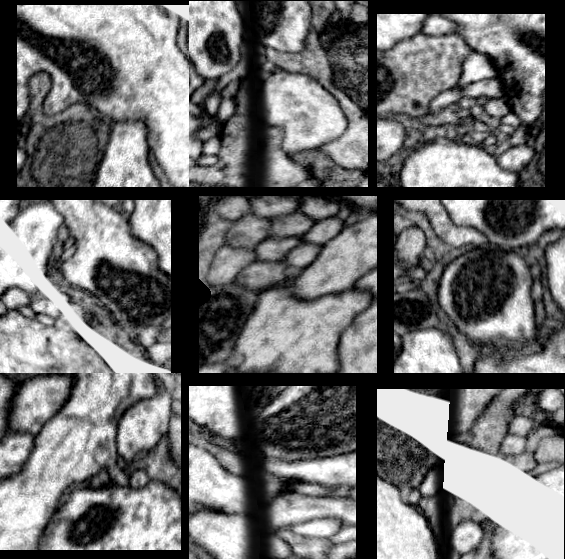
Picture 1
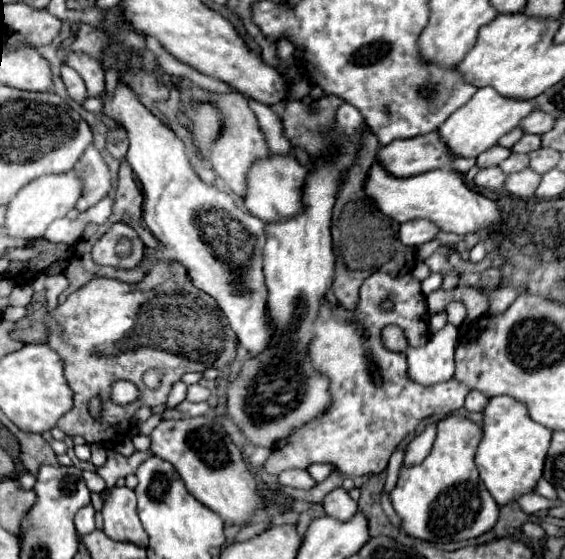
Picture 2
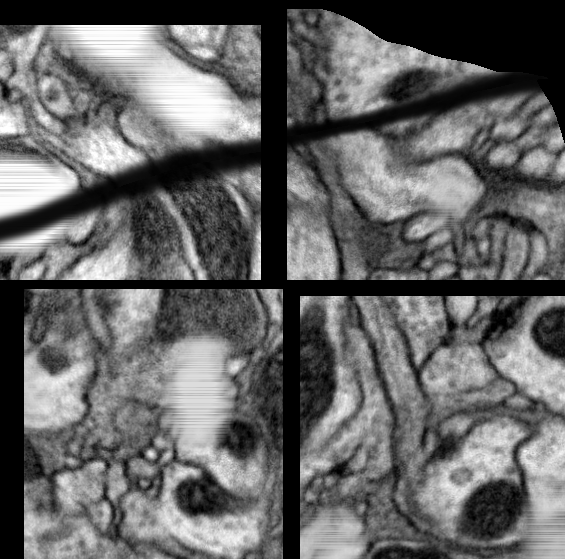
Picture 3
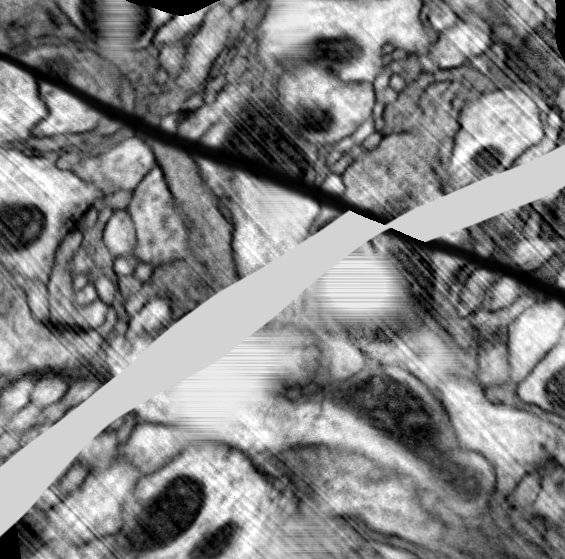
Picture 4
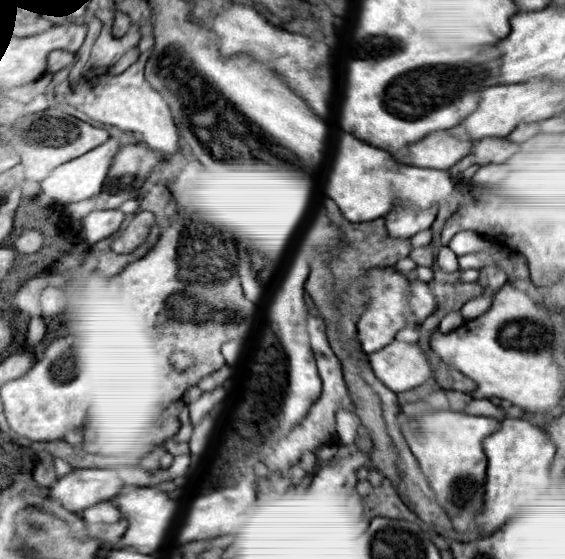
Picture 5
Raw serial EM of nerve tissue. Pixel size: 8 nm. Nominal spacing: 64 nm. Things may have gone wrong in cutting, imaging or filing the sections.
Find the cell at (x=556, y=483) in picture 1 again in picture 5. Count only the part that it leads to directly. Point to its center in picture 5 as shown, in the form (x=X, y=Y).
(x=79, y=179)

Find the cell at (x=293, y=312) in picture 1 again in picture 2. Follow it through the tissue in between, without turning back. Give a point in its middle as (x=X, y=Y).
(x=516, y=57)

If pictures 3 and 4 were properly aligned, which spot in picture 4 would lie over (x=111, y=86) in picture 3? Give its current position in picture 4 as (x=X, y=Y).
(x=503, y=515)

